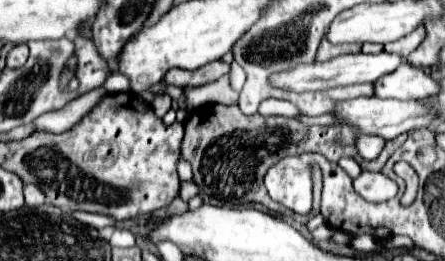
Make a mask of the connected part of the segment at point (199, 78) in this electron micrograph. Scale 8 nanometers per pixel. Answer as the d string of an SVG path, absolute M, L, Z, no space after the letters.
M215 61L203 69L195 69L195 71L183 71L183 69L171 69L167 73L167 77L187 77L187 85L205 85L211 83L219 77L223 77L225 73L229 73L229 65L223 61Z

